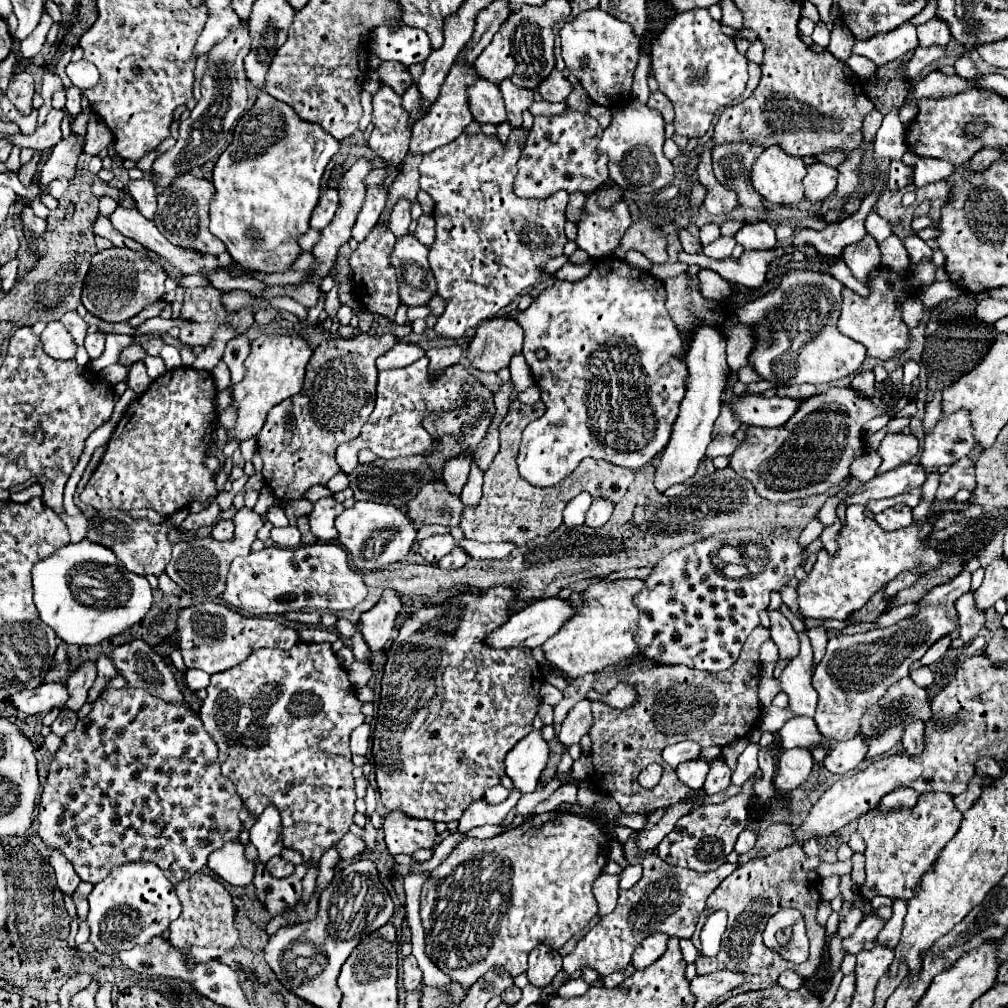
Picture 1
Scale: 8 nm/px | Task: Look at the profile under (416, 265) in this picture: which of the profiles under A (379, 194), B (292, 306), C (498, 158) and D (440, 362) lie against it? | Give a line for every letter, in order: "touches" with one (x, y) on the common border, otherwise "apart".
A: apart
B: apart
C: touches (432, 271)
D: apart

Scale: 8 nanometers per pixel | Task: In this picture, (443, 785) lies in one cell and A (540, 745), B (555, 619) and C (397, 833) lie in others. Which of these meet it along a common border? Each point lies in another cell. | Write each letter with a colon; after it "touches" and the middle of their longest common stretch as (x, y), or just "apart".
A: touches (510, 750)
B: touches (503, 647)
C: touches (412, 816)

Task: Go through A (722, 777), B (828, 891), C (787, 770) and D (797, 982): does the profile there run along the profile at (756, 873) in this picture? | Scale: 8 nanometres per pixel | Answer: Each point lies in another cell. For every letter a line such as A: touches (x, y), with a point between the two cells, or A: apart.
A: apart
B: touches (818, 890)
C: apart
D: touches (794, 971)

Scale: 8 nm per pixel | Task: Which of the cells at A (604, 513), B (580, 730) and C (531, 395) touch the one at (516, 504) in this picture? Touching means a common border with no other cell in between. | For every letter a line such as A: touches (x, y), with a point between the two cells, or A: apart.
A: touches (605, 498)
B: apart
C: touches (529, 403)

